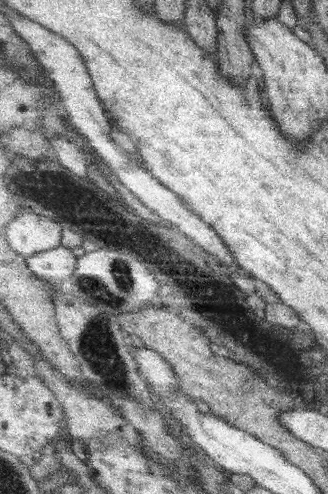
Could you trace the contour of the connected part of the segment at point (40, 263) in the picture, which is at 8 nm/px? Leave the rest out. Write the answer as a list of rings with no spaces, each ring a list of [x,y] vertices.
[[[64,245],[56,249],[33,255],[28,259],[29,266],[45,281],[58,285],[69,284],[71,277],[76,275],[79,259],[72,248]]]

